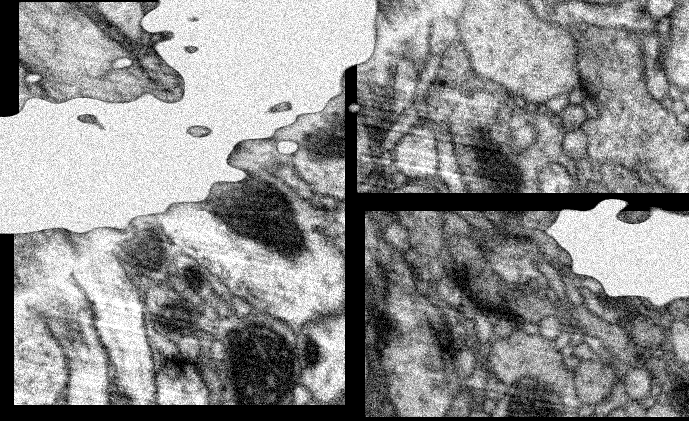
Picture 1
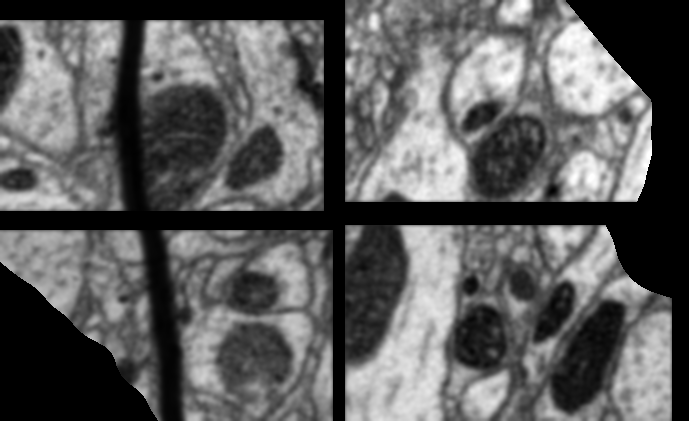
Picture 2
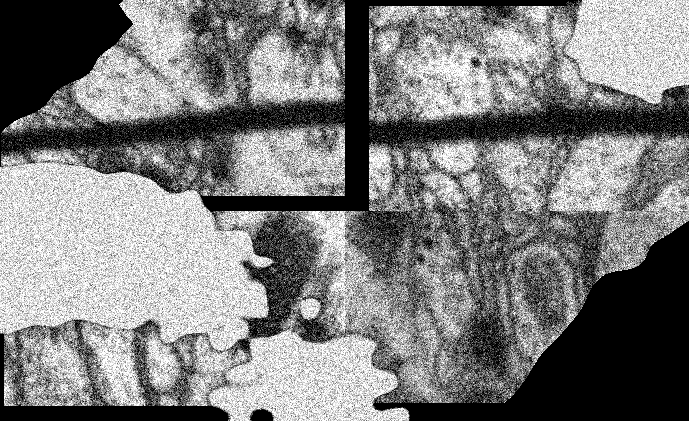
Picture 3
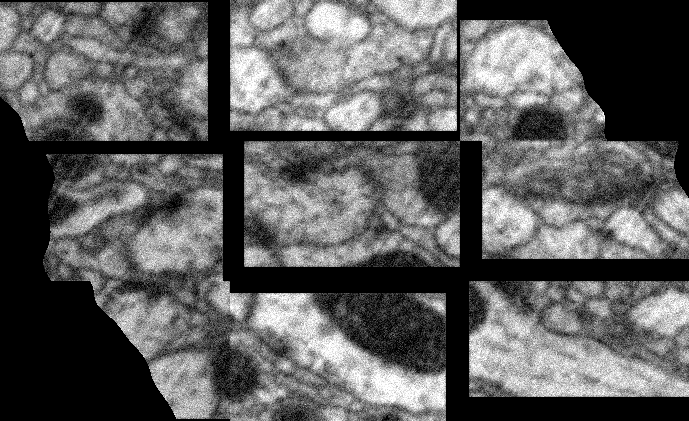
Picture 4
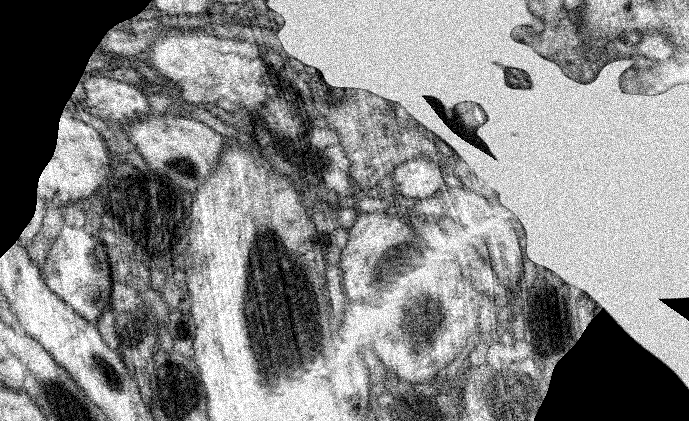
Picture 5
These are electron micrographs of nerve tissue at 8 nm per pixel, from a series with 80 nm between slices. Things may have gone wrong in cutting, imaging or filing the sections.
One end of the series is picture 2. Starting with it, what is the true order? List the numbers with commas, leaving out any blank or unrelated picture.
2, 5, 1, 4, 3

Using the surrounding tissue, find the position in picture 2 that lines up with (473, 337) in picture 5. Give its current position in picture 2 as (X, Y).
(203, 380)

